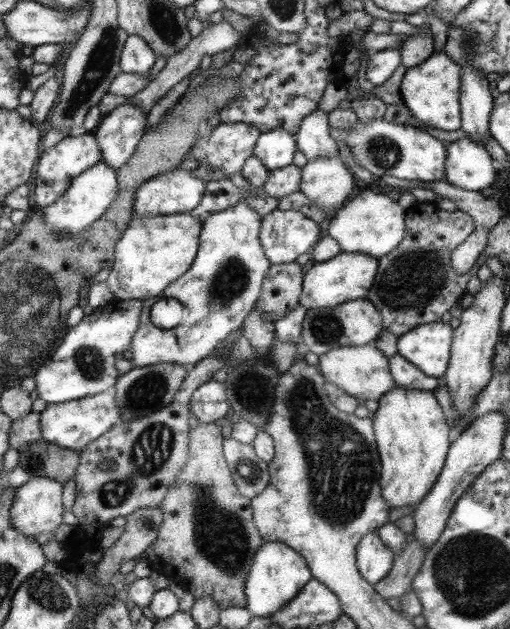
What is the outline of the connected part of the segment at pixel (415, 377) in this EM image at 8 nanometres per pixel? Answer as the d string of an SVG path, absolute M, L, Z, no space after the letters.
M399 353L389 357L389 359L391 376L394 377L395 383L399 385L399 388L435 391L442 384L441 380L423 374Z

